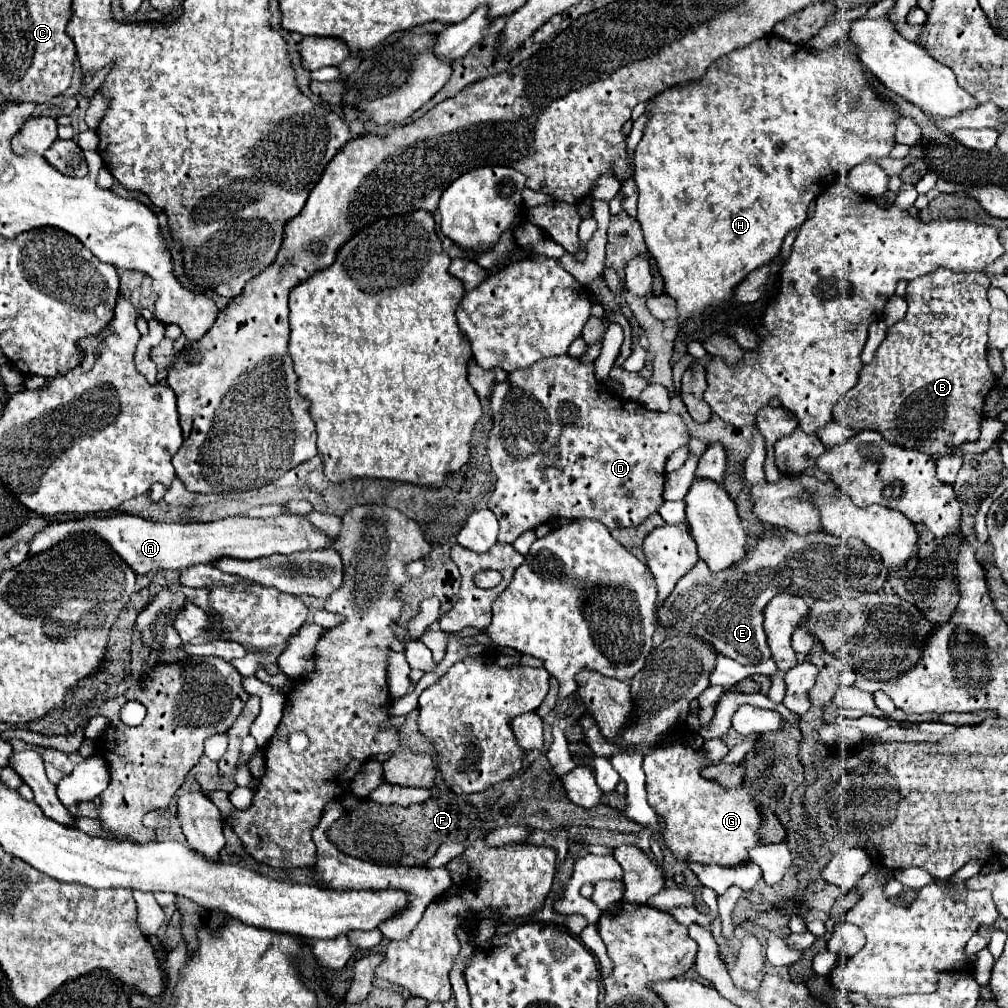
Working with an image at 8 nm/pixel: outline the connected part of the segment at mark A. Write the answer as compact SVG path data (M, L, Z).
M87 515L79 521L61 521L49 523L45 529L37 531L31 541L19 541L9 549L7 557L13 565L19 565L27 557L45 551L59 541L67 539L73 533L97 533L101 535L113 551L121 555L121 559L135 573L149 573L153 569L185 569L199 563L215 563L221 557L233 559L259 559L267 555L291 555L297 551L317 551L325 549L333 543L329 535L299 515L277 515L267 519L247 519L247 517L227 517L211 523L153 523L135 515L111 515L111 517L95 517Z

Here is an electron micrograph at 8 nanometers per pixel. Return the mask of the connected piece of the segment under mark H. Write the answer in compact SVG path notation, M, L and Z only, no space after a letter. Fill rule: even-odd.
M767 35L763 39L757 39L755 43L735 49L729 55L717 59L711 63L707 69L705 77L701 83L691 85L691 87L681 87L681 89L667 89L659 93L651 101L651 117L647 121L647 127L643 131L643 137L639 145L635 147L635 185L639 191L639 201L637 201L637 221L641 223L645 245L651 253L651 257L657 261L659 273L663 277L665 285L665 295L677 301L679 315L699 315L705 309L719 307L727 301L733 301L735 287L755 269L765 263L769 263L781 249L781 243L785 235L793 229L799 227L807 219L807 205L825 191L827 185L835 183L835 177L841 177L843 173L847 175L855 165L863 163L865 159L877 161L889 155L889 151L895 147L893 131L895 131L895 105L889 101L881 101L879 95L871 89L867 75L863 73L863 65L857 59L857 49L853 43L845 41L845 51L839 47L831 47L829 51L823 51L819 55L813 55L805 45L793 45L785 39L779 39L775 35ZM843 87L851 97L857 99L857 105L851 113L841 113L835 107L835 93L837 89Z

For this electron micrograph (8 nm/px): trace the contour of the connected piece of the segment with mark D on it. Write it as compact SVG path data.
M569 355L549 357L549 359L539 361L539 363L533 363L529 369L519 369L519 371L509 373L503 383L495 385L489 401L491 401L491 409L493 409L493 429L489 433L487 453L491 457L493 473L497 475L497 485L495 485L495 491L489 499L489 509L495 513L495 517L499 521L499 539L497 539L499 543L513 543L521 533L525 533L529 529L535 529L541 523L547 523L551 519L561 519L561 517L567 517L567 519L595 519L595 521L603 523L609 531L613 531L617 527L639 525L649 515L653 515L659 509L659 505L663 503L663 483L665 483L665 461L667 461L667 457L675 449L689 443L687 429L685 429L683 419L679 415L649 411L641 403L631 400L622 401L611 397L607 393L607 389L601 383L597 383L597 379L593 375L593 363L583 365Z

